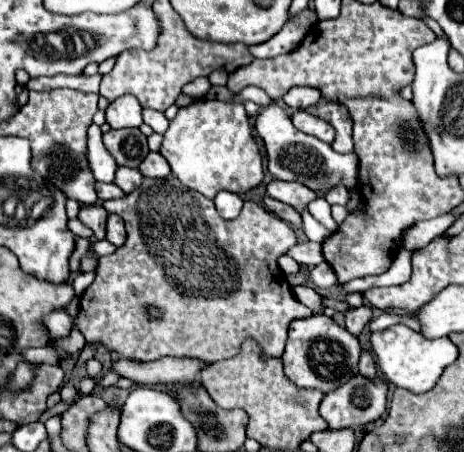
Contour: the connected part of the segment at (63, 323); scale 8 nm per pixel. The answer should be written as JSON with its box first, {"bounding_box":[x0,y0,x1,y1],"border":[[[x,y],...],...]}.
{"bounding_box":[41,308,73,362],"border":[[[59,308],[59,310],[53,310],[51,314],[43,316],[43,318],[41,318],[41,324],[43,324],[45,332],[47,332],[47,346],[55,348],[59,362],[65,360],[65,358],[69,358],[69,352],[57,348],[57,340],[69,336],[71,326],[73,326],[73,318],[69,316],[67,308]]]}

